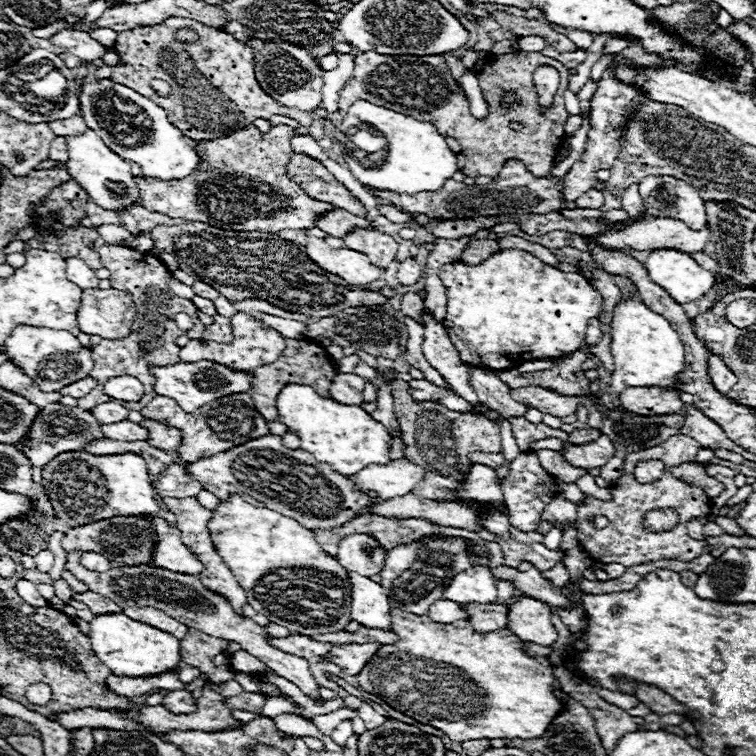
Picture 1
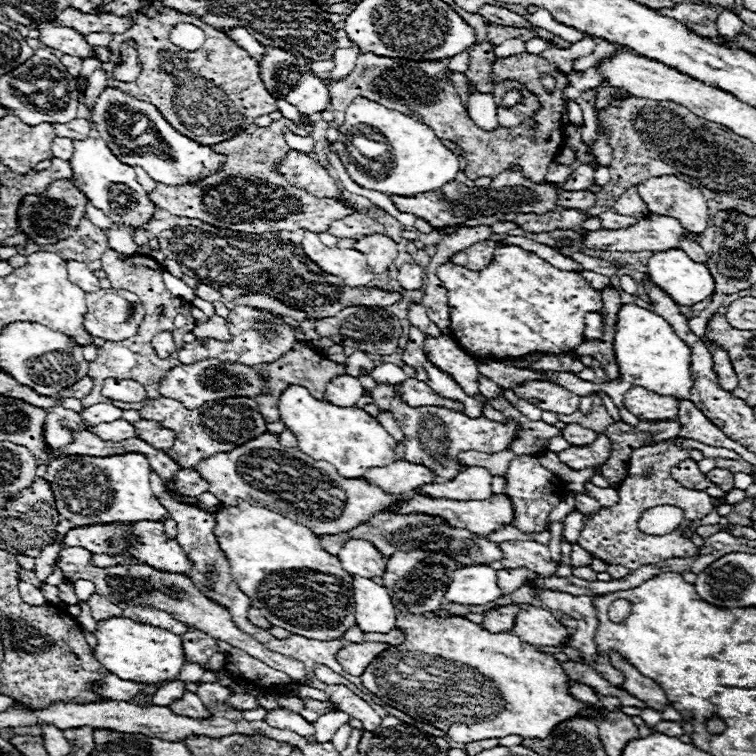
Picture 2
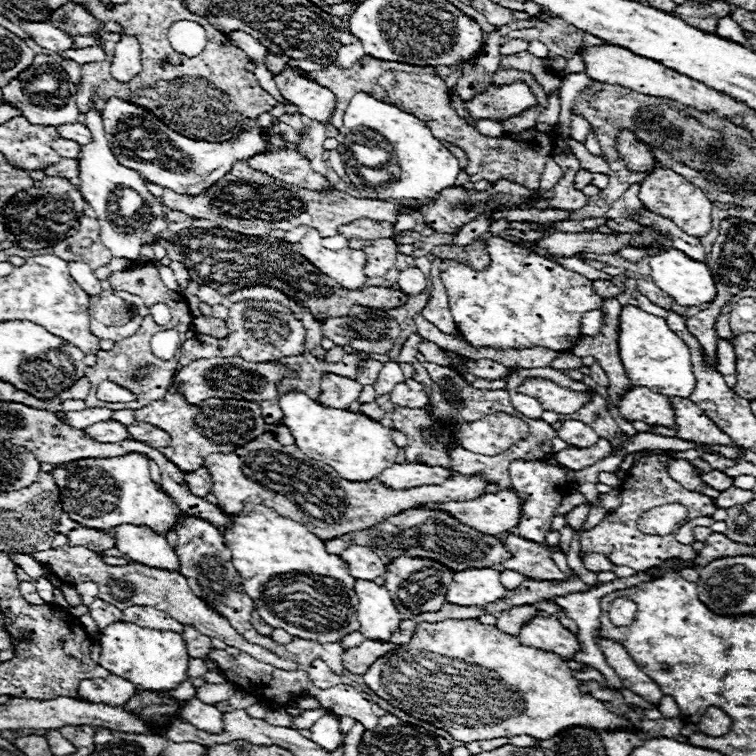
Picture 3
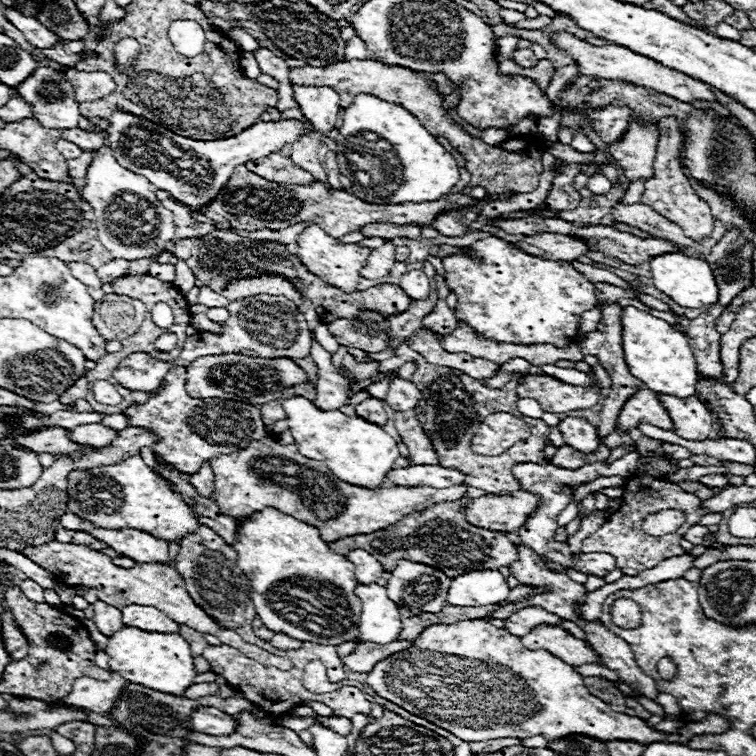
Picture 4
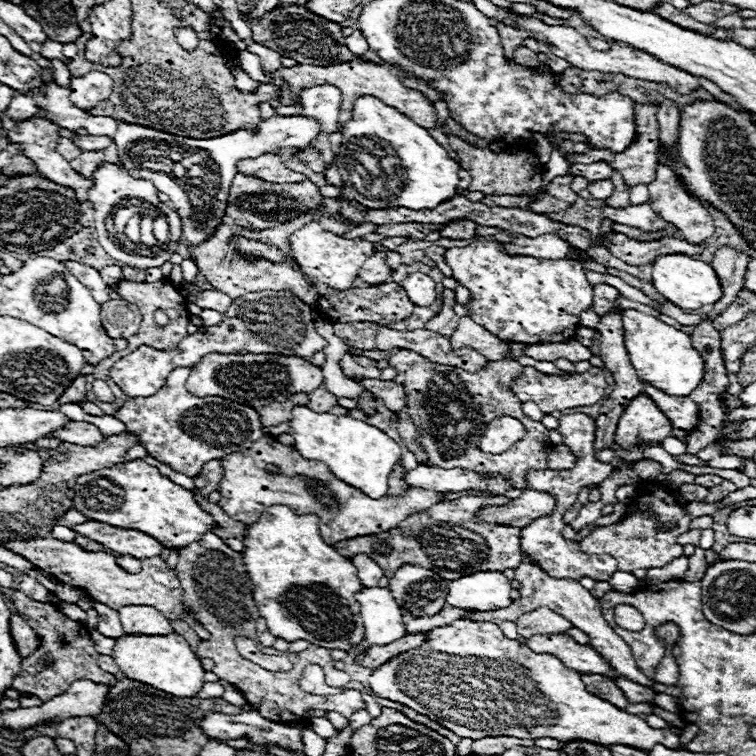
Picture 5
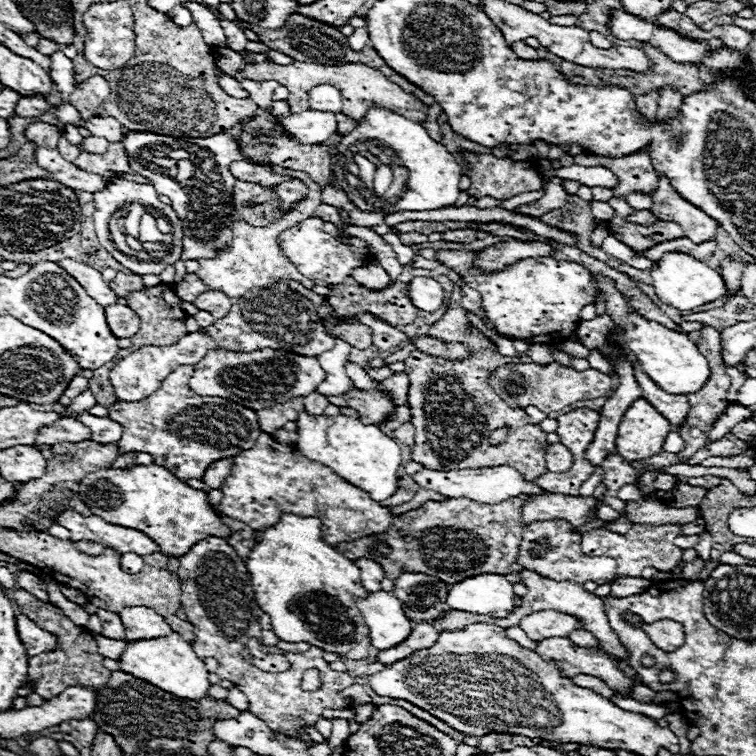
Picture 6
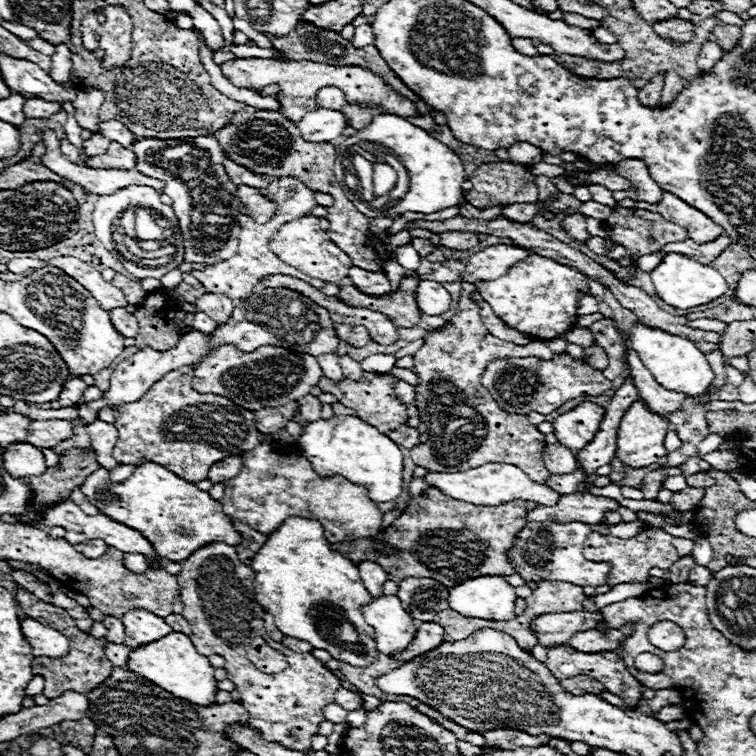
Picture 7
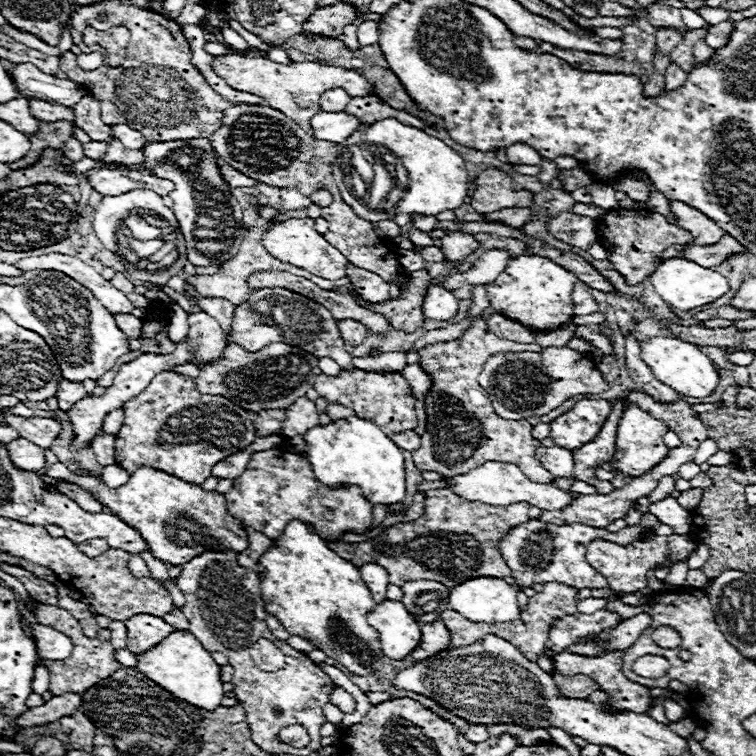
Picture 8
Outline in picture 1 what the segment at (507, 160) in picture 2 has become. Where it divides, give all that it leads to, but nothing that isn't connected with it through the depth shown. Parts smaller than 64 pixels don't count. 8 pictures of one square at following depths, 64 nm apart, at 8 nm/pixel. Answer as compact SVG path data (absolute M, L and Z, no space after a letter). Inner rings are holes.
M364 52L356 58L352 78L340 90L338 112L346 112L356 100L368 100L396 112L404 112L416 120L430 122L442 136L450 136L460 142L462 154L466 156L466 166L462 172L470 178L494 178L506 160L520 160L534 176L544 178L554 166L564 138L564 122L568 112L562 96L568 90L568 78L570 74L560 62L542 56L540 52L512 52L494 56L494 60L488 62L478 74L482 94L490 102L490 118L476 120L468 110L468 98L464 90L452 80L450 68L442 56L384 56L378 52ZM540 66L556 68L562 78L558 94L548 110L540 110L538 92L532 82L532 76ZM499 90L511 91L519 102L511 108L503 105ZM513 120L522 124L522 130L510 130L509 122Z

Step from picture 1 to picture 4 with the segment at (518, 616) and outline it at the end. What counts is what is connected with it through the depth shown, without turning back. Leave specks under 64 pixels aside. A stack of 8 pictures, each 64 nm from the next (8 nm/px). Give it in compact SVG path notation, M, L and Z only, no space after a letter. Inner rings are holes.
M538 626L536 630L522 638L522 644L526 648L544 648L546 652L552 652L552 656L560 656L560 660L564 660L570 666L584 664L600 666L596 652L586 642L568 634L564 628Z

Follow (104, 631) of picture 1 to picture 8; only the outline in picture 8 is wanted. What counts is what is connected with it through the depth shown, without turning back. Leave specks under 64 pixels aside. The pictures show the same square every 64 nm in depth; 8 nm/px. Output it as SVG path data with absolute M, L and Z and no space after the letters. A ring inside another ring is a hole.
M174 630L170 636L166 636L158 646L150 648L144 654L138 654L138 670L160 684L164 690L172 692L180 700L188 700L188 704L196 704L198 708L204 708L208 712L222 706L224 682L220 678L220 666L214 662L212 654L192 636L188 630Z

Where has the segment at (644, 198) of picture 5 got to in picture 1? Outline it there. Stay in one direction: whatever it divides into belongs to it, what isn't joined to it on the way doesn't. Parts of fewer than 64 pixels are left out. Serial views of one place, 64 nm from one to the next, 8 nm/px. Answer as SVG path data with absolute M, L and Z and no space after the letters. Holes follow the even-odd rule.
M638 184L628 186L628 188L622 192L620 202L622 202L622 208L620 208L620 210L628 212L630 216L640 216L640 218L642 218L642 216L646 214L644 208L642 208L642 198L640 198L640 194L638 194Z

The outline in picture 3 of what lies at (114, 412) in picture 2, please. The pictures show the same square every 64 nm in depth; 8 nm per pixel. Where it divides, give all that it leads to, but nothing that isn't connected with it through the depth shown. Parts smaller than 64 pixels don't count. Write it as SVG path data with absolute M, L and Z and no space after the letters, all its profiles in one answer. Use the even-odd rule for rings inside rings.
M86 408L82 412L64 412L66 416L66 424L72 428L86 428L92 426L100 420L110 420L114 412L108 408Z

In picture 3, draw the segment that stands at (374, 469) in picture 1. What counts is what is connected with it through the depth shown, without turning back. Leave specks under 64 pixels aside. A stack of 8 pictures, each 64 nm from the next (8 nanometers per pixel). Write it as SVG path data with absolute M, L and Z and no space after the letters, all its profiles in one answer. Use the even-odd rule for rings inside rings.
M392 464L386 468L378 480L390 488L416 488L420 484L444 484L456 472L450 472L440 466L426 464Z

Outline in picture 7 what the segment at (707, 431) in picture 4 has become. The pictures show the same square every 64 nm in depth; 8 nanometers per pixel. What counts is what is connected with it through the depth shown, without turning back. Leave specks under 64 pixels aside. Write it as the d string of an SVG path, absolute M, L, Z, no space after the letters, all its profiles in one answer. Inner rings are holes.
M628 348L628 370L630 370L630 376L636 384L636 388L640 388L640 398L646 400L650 404L650 408L654 408L660 414L680 410L686 396L680 392L668 392L664 386L656 384L654 376L640 362L636 350L632 350L632 348Z

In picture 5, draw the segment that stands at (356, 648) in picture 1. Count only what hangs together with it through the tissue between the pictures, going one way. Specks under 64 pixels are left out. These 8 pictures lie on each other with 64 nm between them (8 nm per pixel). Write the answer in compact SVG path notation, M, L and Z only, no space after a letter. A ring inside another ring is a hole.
M418 632L418 634L406 634L404 638L388 644L388 646L370 646L368 650L362 650L358 654L358 662L368 666L368 668L378 668L380 664L386 664L388 660L412 650L412 648L418 648L424 640L428 640L426 632Z

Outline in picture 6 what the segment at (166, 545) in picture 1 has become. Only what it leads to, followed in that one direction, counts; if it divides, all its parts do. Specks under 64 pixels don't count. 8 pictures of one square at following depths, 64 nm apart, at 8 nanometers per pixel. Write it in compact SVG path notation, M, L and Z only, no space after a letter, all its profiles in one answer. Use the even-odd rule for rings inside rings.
M68 508L56 516L56 524L70 530L70 540L92 540L100 542L106 548L114 548L118 552L134 552L140 556L158 552L158 546L154 540L150 540L146 534L124 528L118 524L108 524L100 516L82 516L80 512Z

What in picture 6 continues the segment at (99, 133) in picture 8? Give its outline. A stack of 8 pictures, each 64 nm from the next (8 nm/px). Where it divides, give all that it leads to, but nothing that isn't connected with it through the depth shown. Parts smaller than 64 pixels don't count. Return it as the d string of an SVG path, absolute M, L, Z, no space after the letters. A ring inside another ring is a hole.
M92 76L86 82L76 84L74 92L70 94L70 104L80 112L82 120L90 120L96 116L96 108L100 108L108 94L108 82L102 76Z

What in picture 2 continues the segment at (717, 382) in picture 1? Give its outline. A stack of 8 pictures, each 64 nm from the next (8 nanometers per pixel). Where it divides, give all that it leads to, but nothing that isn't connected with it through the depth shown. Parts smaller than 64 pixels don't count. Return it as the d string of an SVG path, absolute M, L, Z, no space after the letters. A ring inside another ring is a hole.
M710 346L710 352L712 352L712 360L714 360L714 370L718 372L722 388L724 390L736 388L738 378L736 378L736 372L734 372L732 364L730 364L728 352L724 352L724 348L720 348L720 346Z

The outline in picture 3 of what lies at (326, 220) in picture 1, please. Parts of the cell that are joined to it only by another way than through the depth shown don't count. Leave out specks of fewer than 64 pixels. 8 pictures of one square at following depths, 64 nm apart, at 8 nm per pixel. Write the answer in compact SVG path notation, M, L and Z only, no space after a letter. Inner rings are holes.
M362 218L358 222L352 222L344 228L340 228L340 234L348 238L362 238L362 240L376 240L380 236L392 236L394 228L390 222L374 222L368 218Z

